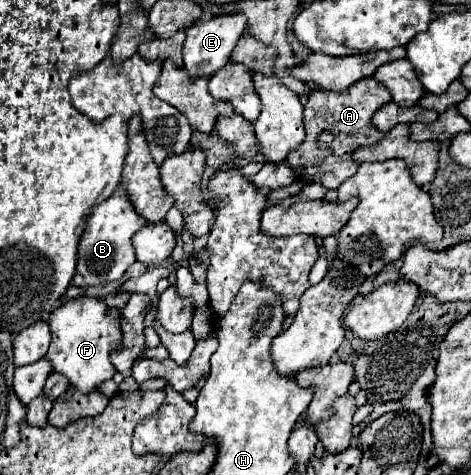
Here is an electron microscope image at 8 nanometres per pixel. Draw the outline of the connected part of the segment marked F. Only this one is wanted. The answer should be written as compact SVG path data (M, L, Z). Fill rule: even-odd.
M76 298L56 308L50 316L52 342L44 356L50 362L52 372L66 376L68 384L82 394L88 394L104 380L110 380L116 374L110 354L122 344L120 320L120 310L108 308L100 298Z

